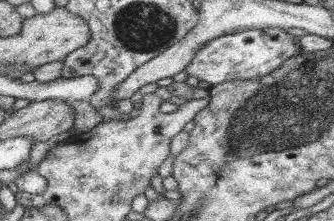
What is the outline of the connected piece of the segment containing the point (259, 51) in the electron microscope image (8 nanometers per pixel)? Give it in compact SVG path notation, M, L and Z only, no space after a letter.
M278 27L247 29L216 37L209 41L194 55L194 59L186 66L187 75L197 77L205 85L219 84L223 81L248 79L266 75L284 63L289 57L299 54L297 38Z

